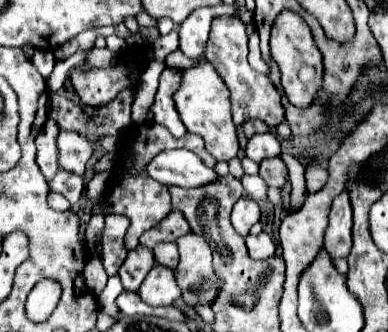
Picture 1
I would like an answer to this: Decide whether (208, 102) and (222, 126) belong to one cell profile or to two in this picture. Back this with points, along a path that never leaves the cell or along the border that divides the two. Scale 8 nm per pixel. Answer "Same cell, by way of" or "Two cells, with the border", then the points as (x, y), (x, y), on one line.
Same cell, by way of (215, 113)

